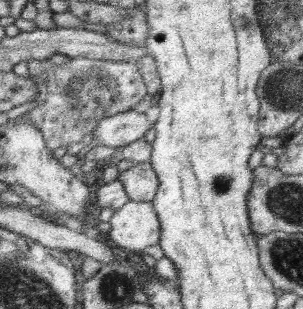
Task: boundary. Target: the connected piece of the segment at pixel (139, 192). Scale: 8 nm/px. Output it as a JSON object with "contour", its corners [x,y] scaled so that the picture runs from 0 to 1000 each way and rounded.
{"contour":[[[498,528],[442,531],[393,566],[432,647],[502,654],[521,628],[525,570]]]}

